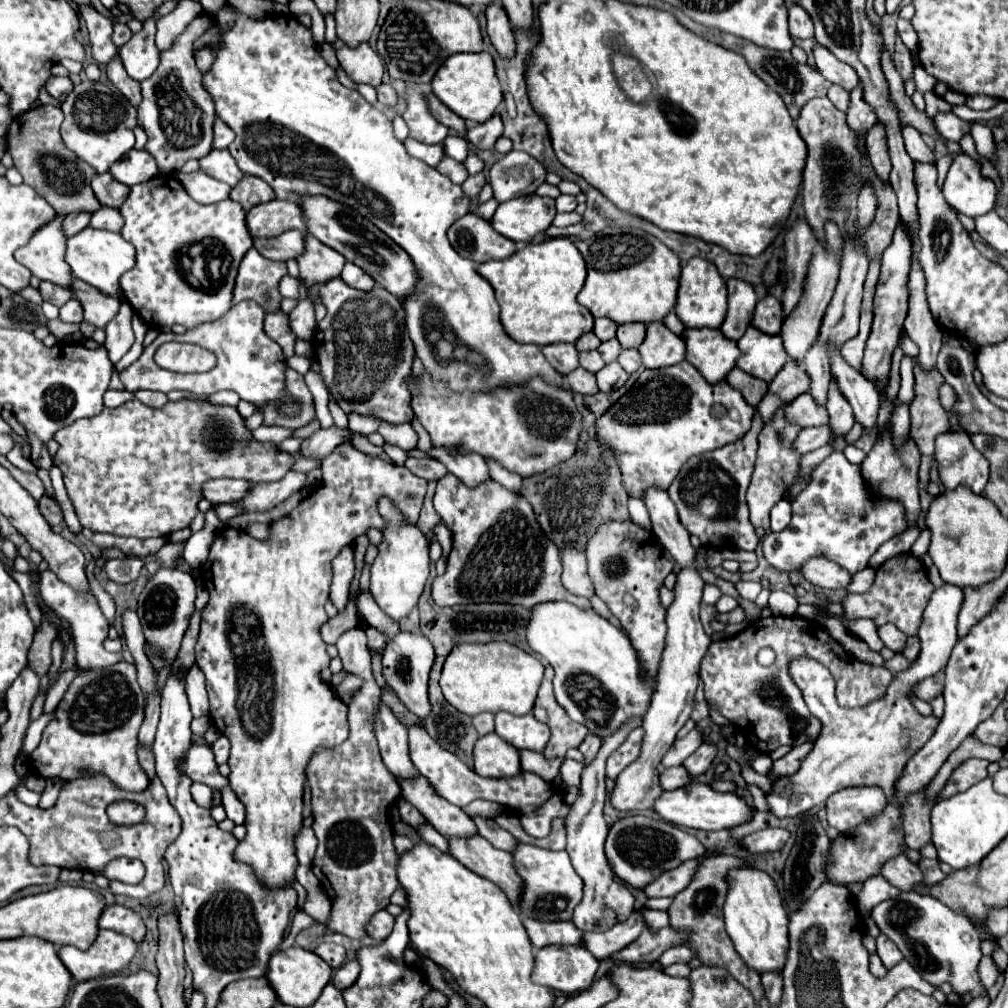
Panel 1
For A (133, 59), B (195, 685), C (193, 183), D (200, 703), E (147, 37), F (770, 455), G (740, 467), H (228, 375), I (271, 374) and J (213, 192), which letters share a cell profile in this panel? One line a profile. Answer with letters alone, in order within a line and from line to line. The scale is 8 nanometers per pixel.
A E
B D
C J
F
G
H I

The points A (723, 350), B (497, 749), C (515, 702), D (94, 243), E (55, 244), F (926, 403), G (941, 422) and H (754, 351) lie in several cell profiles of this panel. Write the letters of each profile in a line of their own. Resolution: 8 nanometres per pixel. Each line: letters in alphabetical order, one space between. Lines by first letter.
A
B
C
D
E
F G
H

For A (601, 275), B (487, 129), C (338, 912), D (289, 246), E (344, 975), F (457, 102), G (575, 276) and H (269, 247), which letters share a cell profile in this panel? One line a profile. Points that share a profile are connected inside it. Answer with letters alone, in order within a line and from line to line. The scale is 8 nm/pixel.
A
B
C
D H
E
F
G

